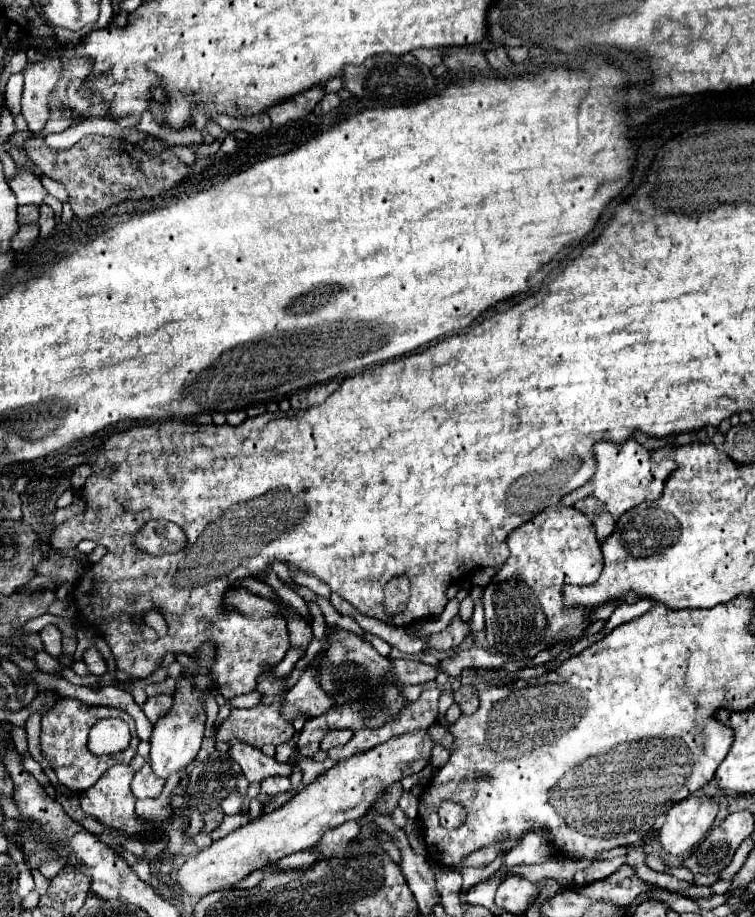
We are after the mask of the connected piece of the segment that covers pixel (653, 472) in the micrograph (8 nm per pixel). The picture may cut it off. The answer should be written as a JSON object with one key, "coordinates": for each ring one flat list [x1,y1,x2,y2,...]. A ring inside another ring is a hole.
{"coordinates":[[627,439,623,445,615,443,595,443,595,475,593,475,593,497,607,505,607,511,617,519,623,511,643,503,655,501,661,497,663,487,671,471,675,469,673,461,655,463,649,459,649,451,643,449,635,439]]}

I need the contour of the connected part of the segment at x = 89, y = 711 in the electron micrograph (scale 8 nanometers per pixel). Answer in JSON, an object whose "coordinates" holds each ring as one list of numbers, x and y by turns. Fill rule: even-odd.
{"coordinates":[[61,697,41,717,41,753,51,763,59,783,65,785,67,789,75,791,75,793,83,793,89,787,93,787,97,783,97,779,111,765,131,763,131,759,137,755,137,743,139,743,139,737,133,731,133,719,125,711,115,707,103,705,88,706,85,703,81,703,81,701,75,701,75,699,69,699,69,697],[107,717,119,717,119,719,123,719,123,721,127,721,131,725,131,743,129,743,129,747,125,751,121,751,117,755,97,757,97,755,93,755,87,749,87,735,89,735,89,729,95,725,95,721,107,719]]}

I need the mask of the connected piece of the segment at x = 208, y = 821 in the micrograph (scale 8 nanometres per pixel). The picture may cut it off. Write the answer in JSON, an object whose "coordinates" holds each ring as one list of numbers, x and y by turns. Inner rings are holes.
{"coordinates":[[211,809,211,811,203,813,203,819,205,819,205,827,203,827,203,831,211,833,213,829,219,827,219,823,221,823,221,819,223,819,223,811,221,811,221,809]]}

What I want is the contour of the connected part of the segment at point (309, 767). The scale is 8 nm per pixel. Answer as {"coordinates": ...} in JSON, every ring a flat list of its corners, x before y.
{"coordinates":[[299,753,293,754,289,758,289,761,294,763,302,770,303,777,301,780,301,784,304,786,307,786,312,783,313,780,316,779,317,775,319,775,321,772,330,769,338,763,338,761,329,758,327,758,324,763,318,763,311,760,311,758,305,757]]}

